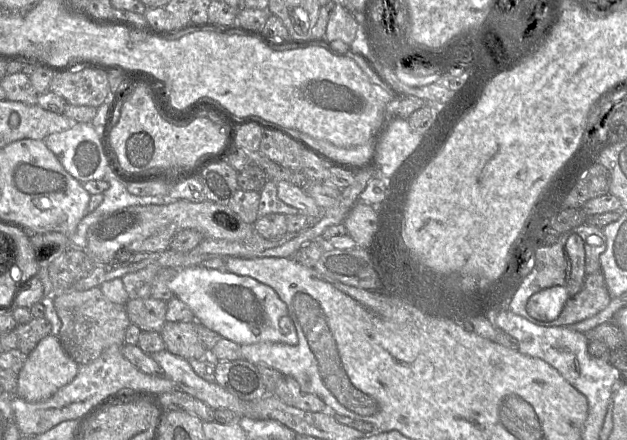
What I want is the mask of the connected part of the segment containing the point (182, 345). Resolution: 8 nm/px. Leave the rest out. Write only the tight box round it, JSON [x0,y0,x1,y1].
[161,321,208,360]

